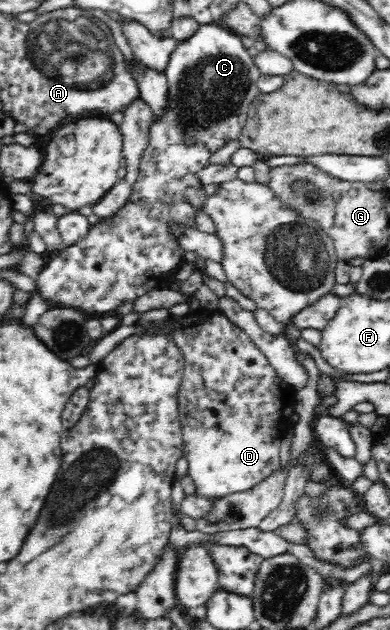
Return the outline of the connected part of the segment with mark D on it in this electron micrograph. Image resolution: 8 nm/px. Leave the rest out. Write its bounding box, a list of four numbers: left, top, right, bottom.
[170,309,298,500]

